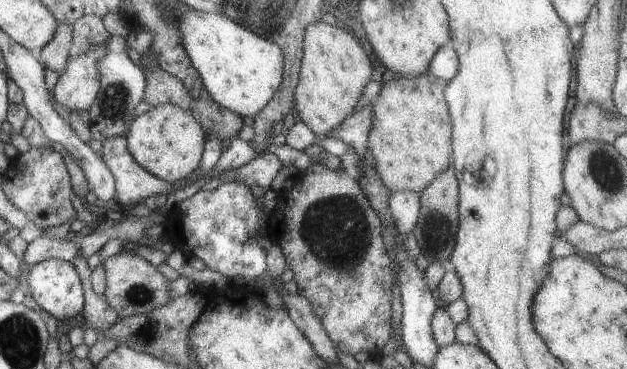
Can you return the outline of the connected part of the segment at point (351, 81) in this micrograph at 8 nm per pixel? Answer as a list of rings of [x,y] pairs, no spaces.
[[[316,21],[316,23],[306,27],[303,44],[300,79],[298,79],[298,85],[294,91],[293,105],[301,121],[312,129],[318,138],[321,138],[328,135],[338,123],[342,123],[347,116],[354,112],[354,108],[360,101],[360,96],[364,93],[364,88],[370,83],[372,75],[374,75],[374,63],[356,36],[340,29],[340,27],[322,21]]]

